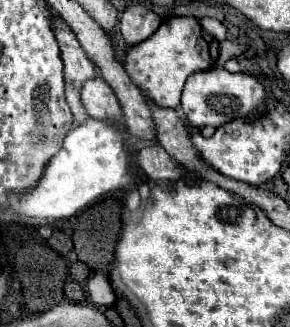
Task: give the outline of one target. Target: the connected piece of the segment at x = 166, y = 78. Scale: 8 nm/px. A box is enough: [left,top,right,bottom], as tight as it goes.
[120,16,218,108]

